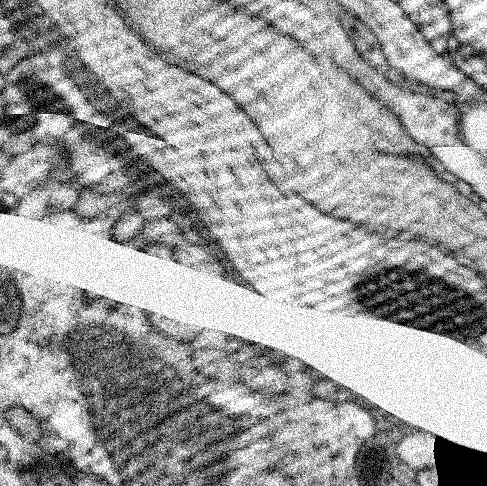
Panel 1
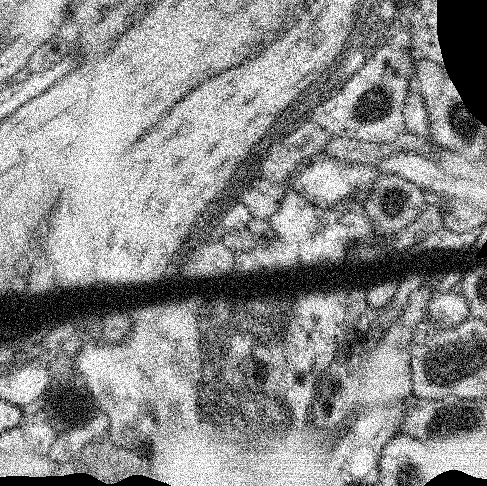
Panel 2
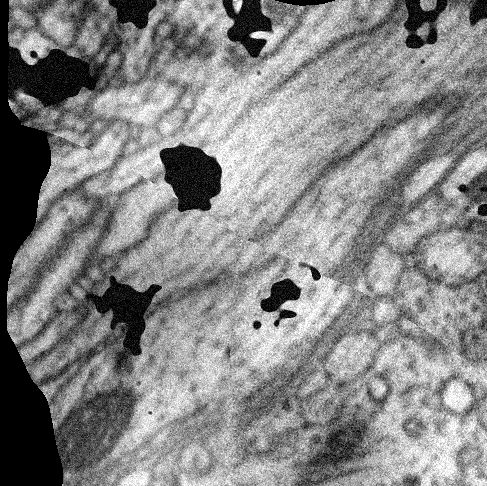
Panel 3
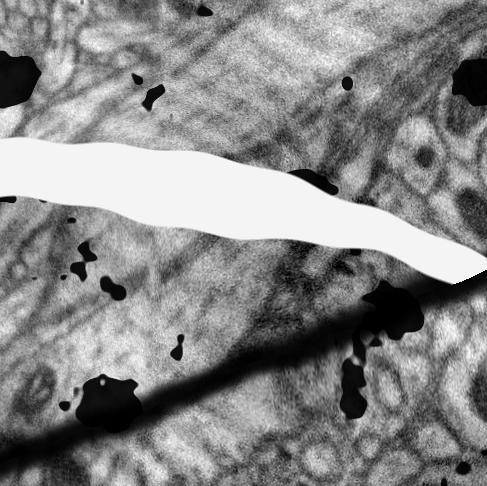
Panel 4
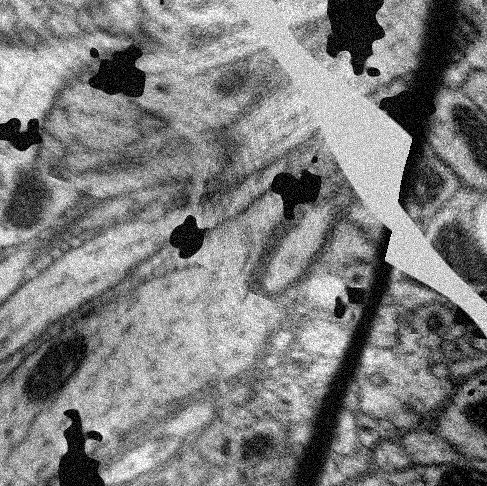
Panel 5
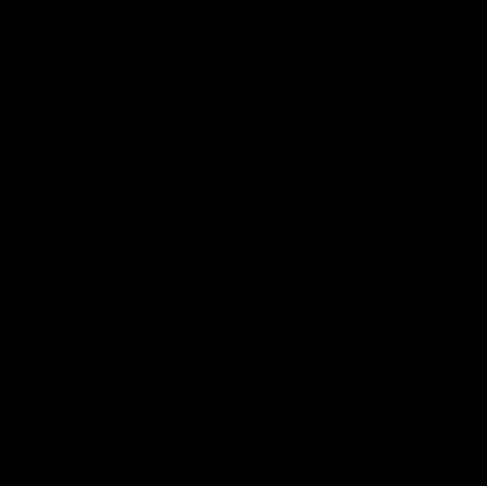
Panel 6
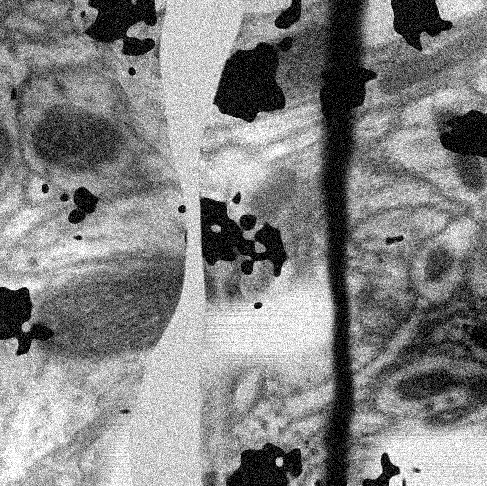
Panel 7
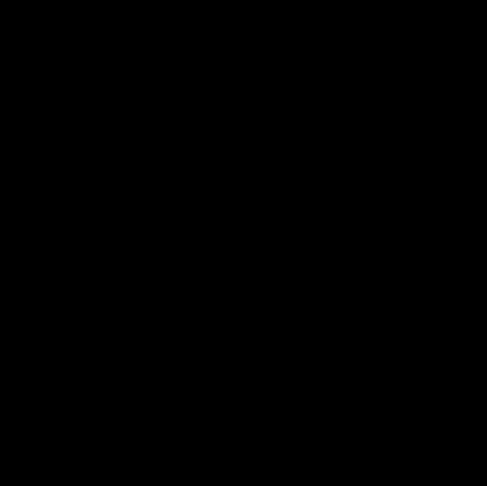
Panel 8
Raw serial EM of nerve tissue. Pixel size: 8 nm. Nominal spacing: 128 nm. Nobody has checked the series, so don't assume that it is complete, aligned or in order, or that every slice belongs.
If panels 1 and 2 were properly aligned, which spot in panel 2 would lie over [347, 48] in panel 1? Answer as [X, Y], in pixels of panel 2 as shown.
[68, 50]

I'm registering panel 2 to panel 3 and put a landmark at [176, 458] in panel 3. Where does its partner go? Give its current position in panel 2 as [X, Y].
[99, 350]

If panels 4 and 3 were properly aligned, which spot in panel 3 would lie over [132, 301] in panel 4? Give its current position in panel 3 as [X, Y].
[208, 298]

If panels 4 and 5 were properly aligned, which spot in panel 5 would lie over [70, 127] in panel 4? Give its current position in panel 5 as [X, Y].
[81, 152]

